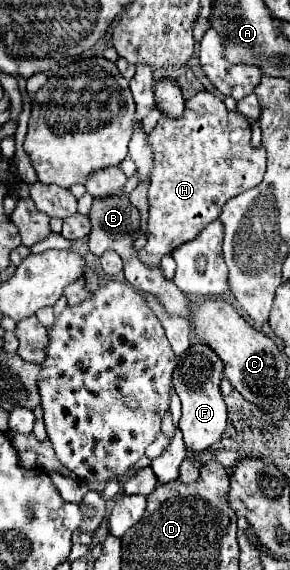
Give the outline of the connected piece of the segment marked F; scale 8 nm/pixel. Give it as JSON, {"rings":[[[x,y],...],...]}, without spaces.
{"rings":[[[203,342],[189,346],[189,350],[179,356],[175,372],[173,372],[173,388],[181,398],[183,416],[179,420],[179,430],[183,434],[185,446],[191,452],[203,452],[211,444],[219,442],[225,426],[227,426],[227,410],[223,402],[223,394],[219,390],[219,382],[223,378],[223,362],[221,358]]]}

